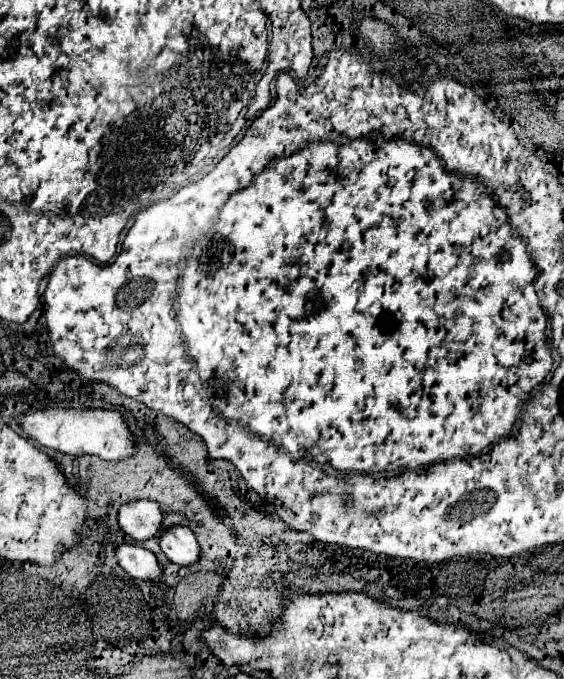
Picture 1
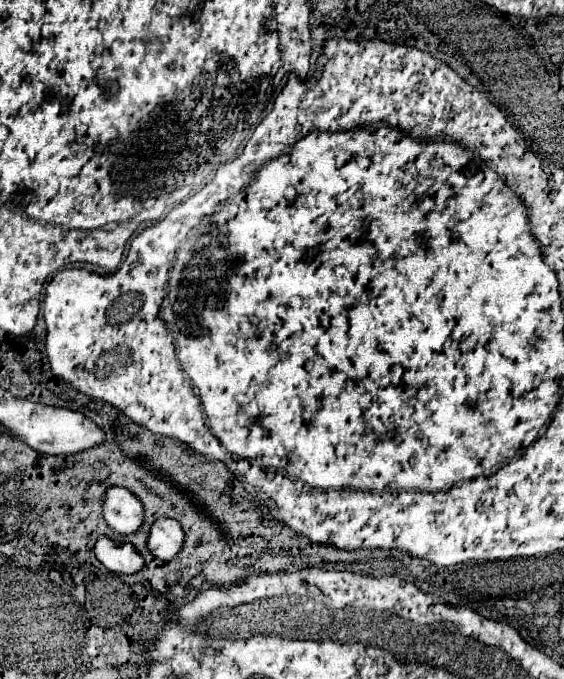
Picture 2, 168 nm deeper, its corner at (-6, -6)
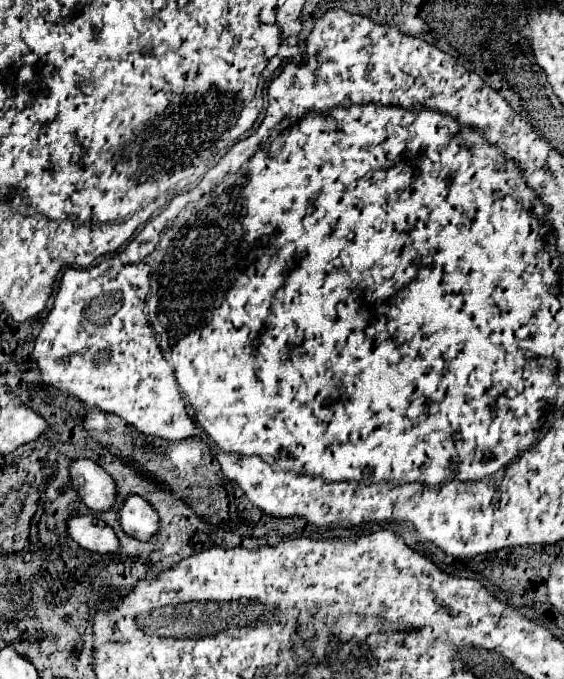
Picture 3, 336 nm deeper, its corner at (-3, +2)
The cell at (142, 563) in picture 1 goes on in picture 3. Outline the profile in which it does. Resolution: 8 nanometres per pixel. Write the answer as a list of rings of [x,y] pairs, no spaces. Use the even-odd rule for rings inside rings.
[[[74,515],[66,523],[68,535],[84,549],[98,553],[112,553],[118,549],[118,537],[110,525],[96,521],[94,515]]]

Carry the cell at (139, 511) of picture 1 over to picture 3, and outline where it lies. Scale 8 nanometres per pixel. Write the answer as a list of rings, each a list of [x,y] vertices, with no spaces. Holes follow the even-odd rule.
[[[90,459],[72,461],[70,481],[82,503],[92,511],[106,511],[116,501],[114,479]]]

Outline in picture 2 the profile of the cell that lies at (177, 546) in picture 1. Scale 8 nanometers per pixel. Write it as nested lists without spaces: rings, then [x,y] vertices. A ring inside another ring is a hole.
[[[159,519],[157,523],[153,523],[153,527],[149,531],[147,547],[155,557],[159,557],[163,561],[171,561],[181,553],[183,541],[185,541],[185,533],[183,533],[183,527],[179,525],[179,521]]]

